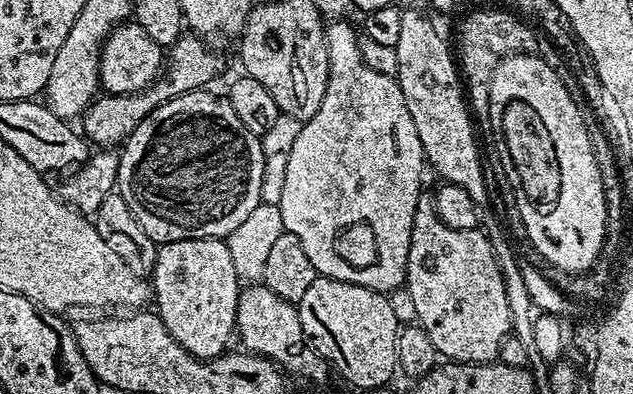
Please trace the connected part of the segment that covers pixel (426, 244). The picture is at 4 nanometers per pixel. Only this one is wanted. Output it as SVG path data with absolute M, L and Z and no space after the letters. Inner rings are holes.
M420 198L413 214L405 286L414 301L418 327L429 334L429 342L433 342L436 353L448 361L456 364L488 364L498 357L503 341L512 335L505 278L497 266L488 233L478 227L453 230L438 217L434 203L427 198Z

